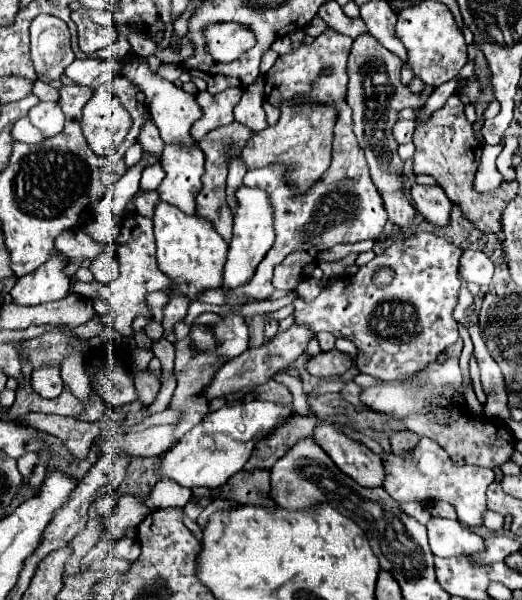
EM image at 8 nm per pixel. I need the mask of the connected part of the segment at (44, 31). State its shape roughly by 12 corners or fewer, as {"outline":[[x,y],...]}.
{"outline":[[61,20],[31,22],[35,70],[57,80],[75,60]]}

